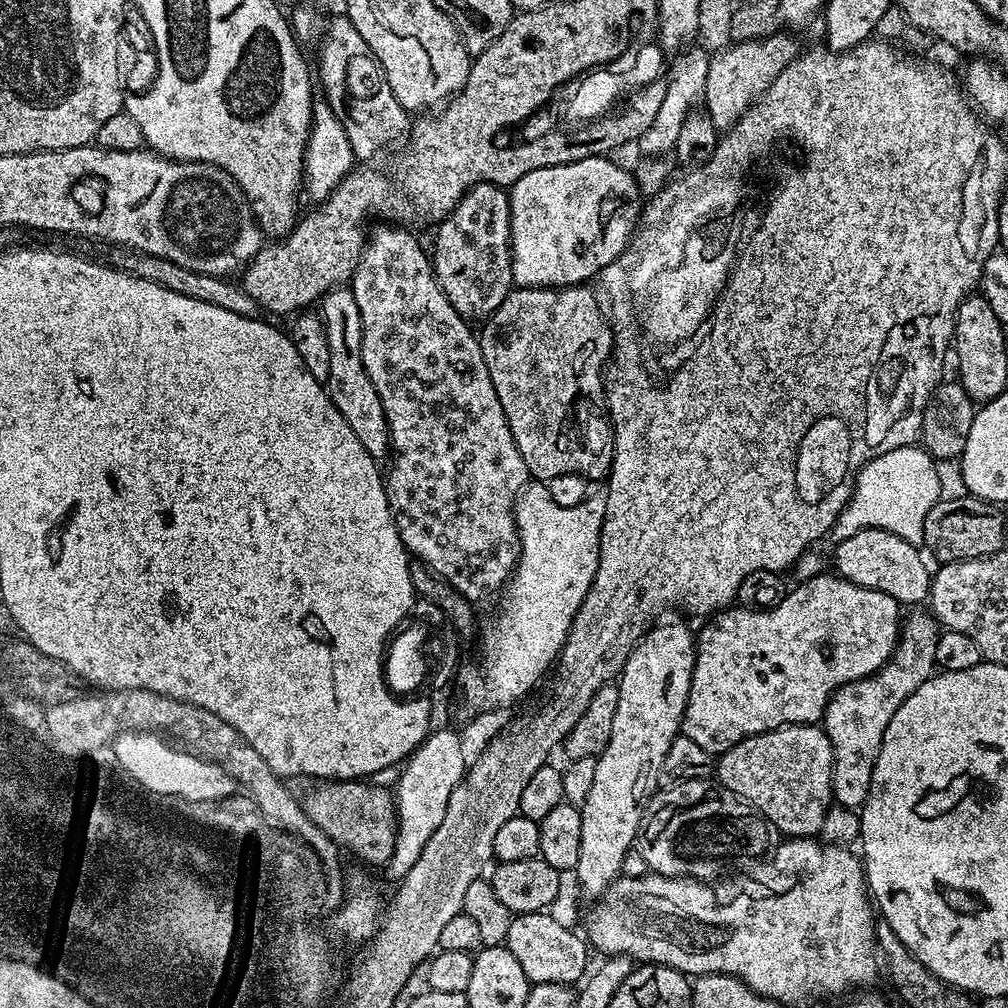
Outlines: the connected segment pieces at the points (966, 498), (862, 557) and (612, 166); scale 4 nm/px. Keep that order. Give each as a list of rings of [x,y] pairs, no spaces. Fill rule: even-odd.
[[[961,494],[962,496],[952,496],[949,498],[941,498],[940,501],[936,503],[934,507],[930,510],[930,514],[926,514],[926,526],[924,527],[924,543],[923,547],[925,549],[929,548],[934,555],[937,556],[937,561],[940,562],[951,562],[953,560],[977,560],[983,556],[989,556],[995,552],[1000,551],[1001,548],[1005,547],[1006,540],[1004,540],[1004,516],[999,512],[1001,510],[995,503],[988,503],[985,500],[980,500],[976,496],[969,494]]]
[[[867,528],[839,541],[834,552],[837,575],[866,589],[888,593],[902,606],[916,606],[923,603],[931,588],[932,572],[924,562],[921,549],[904,538],[881,528]]]
[[[607,155],[530,170],[510,186],[508,201],[512,215],[512,283],[518,288],[570,288],[595,281],[606,266],[629,251],[634,240],[632,231],[642,220],[642,197],[633,173]]]

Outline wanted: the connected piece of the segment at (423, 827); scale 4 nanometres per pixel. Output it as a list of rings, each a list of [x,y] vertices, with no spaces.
[[[438,728],[429,733],[411,753],[401,767],[399,780],[394,787],[394,799],[397,810],[397,829],[394,854],[383,867],[383,879],[390,884],[404,880],[418,858],[422,848],[430,840],[438,826],[442,824],[450,794],[464,781],[467,766],[463,761],[460,734],[451,728]]]

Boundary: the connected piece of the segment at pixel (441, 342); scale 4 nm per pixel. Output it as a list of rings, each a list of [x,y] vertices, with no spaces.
[[[384,222],[367,233],[364,253],[360,256],[358,266],[354,270],[350,287],[354,294],[354,302],[358,302],[358,314],[362,314],[362,364],[370,382],[374,382],[374,390],[378,390],[378,398],[382,402],[382,410],[388,423],[388,438],[390,441],[390,461],[392,465],[386,468],[384,489],[390,502],[390,510],[394,522],[398,526],[398,534],[402,538],[404,548],[409,557],[423,563],[435,575],[449,583],[454,590],[462,594],[473,605],[479,605],[479,600],[488,600],[499,593],[512,578],[516,563],[520,557],[520,539],[516,529],[516,499],[523,492],[525,484],[529,483],[528,467],[514,442],[514,434],[510,434],[510,426],[506,414],[502,410],[502,402],[498,402],[498,394],[494,390],[494,382],[490,382],[490,370],[486,370],[486,358],[482,358],[480,341],[477,333],[471,332],[469,321],[450,306],[446,294],[436,281],[432,271],[432,262],[426,248],[423,248],[409,229],[404,226],[393,226]]]

